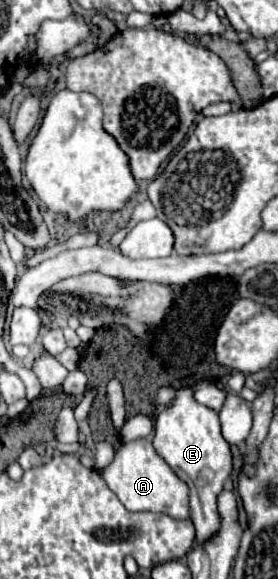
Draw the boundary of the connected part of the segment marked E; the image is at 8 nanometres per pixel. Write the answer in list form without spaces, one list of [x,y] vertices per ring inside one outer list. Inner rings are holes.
[[[191,388],[177,390],[173,406],[165,408],[155,420],[153,448],[169,468],[187,482],[191,490],[191,520],[197,530],[197,542],[205,542],[209,534],[217,532],[217,494],[223,490],[223,484],[231,474],[231,450],[221,434],[217,412],[197,404]]]

